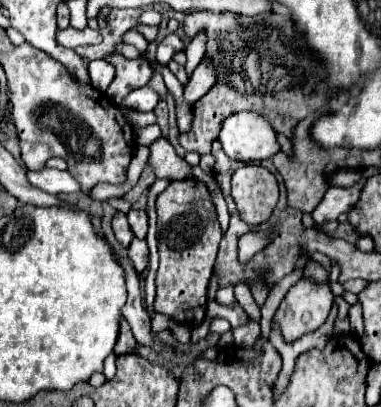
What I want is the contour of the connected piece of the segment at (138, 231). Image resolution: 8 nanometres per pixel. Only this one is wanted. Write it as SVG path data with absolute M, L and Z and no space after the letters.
M130 209L126 217L128 217L128 223L130 223L130 229L132 229L134 237L144 239L146 237L146 231L148 231L148 215L144 211Z

